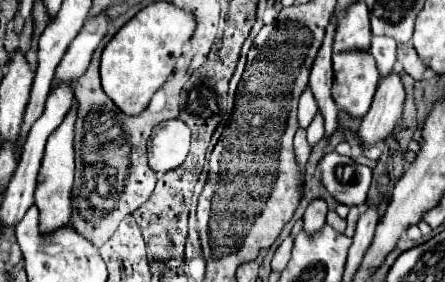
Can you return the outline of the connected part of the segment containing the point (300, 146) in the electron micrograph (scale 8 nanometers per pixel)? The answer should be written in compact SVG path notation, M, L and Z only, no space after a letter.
M297 129L297 135L295 135L295 155L297 155L297 161L299 161L299 167L301 167L301 173L305 173L305 163L309 159L309 153L311 153L311 145L307 143L307 129Z

